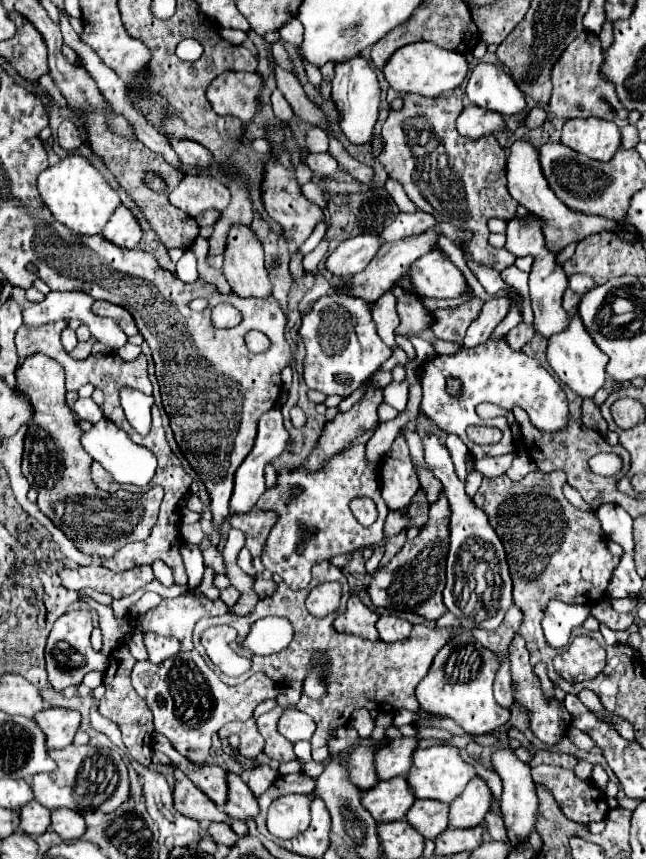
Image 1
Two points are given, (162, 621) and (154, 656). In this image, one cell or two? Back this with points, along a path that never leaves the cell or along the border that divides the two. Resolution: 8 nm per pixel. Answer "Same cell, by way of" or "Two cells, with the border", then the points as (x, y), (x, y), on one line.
Two cells, with the border (144, 633), (154, 632), (155, 634), (160, 634), (161, 636), (176, 638), (180, 642), (180, 651)

